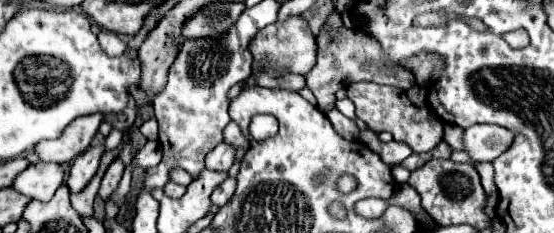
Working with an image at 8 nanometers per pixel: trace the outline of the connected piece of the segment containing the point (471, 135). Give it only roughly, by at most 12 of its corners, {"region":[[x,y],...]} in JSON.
{"region":[[475,124],[465,148],[475,162],[491,162],[513,144],[513,132]]}

